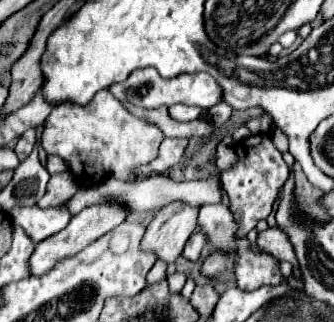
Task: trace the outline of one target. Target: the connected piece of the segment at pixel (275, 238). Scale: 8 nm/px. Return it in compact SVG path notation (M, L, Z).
M271 227L263 233L259 233L257 237L257 245L267 251L269 255L273 255L275 259L279 261L289 261L293 263L293 275L297 279L301 279L301 271L299 271L299 263L297 263L297 257L295 257L295 249L287 237L287 233L281 229L281 227Z

